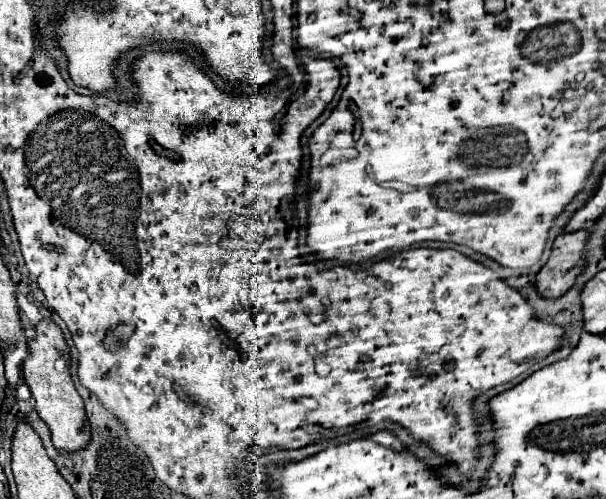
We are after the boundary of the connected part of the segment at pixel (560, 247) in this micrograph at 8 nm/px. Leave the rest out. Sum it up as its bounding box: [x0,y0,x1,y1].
[536,229,588,299]

